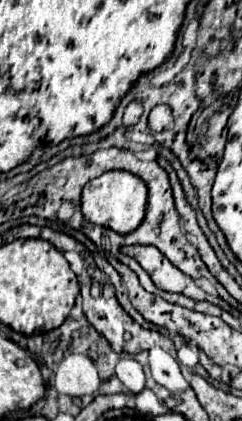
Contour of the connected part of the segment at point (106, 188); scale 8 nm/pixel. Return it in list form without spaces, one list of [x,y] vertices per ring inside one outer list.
[[[125,170],[105,172],[99,178],[85,184],[83,194],[81,194],[81,210],[83,210],[85,220],[89,220],[91,224],[109,228],[125,236],[141,226],[145,218],[145,210],[147,210],[147,192],[149,192],[147,184],[131,172],[125,172]]]

